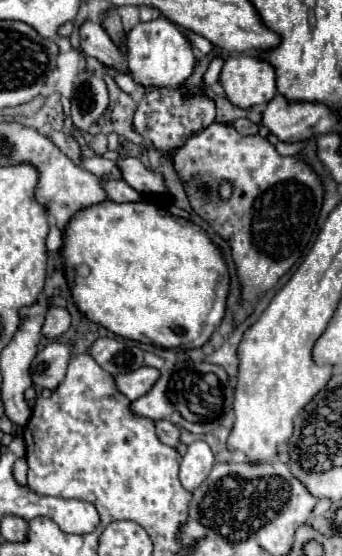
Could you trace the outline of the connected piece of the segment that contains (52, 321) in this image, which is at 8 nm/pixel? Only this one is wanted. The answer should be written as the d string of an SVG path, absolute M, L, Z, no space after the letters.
M52 306L46 314L46 322L44 322L44 328L42 328L42 336L48 338L48 340L54 340L58 336L62 336L68 328L70 328L70 312L66 308L58 308L58 306Z

